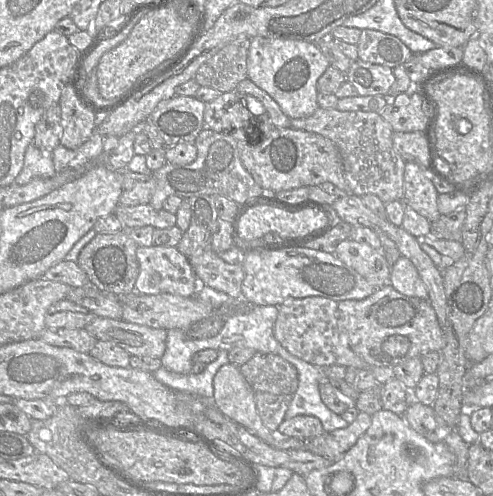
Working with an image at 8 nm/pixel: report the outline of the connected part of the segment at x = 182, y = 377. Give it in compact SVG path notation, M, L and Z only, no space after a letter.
M218 350L217 358L207 364L204 371L199 374L178 374L161 366L153 373L153 376L170 389L213 401L214 376L223 365L228 363L228 351Z

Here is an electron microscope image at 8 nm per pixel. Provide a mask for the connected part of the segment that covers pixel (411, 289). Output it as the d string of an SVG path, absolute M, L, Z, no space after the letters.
M400 256L391 267L389 284L405 296L428 300L427 289L417 269L404 256Z

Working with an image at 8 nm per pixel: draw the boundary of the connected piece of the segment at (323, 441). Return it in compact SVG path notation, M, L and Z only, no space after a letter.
M359 412L356 419L347 427L325 432L313 439L304 440L304 450L335 462L350 449L370 427L372 416Z

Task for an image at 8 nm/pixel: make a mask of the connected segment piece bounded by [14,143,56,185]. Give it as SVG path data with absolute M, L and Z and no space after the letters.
M31 143L24 155L21 172L14 180L15 184L25 185L35 178L50 178L56 173L52 152L40 150Z

